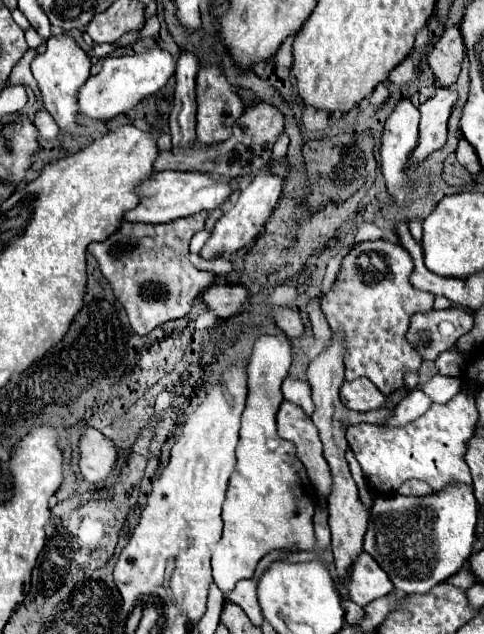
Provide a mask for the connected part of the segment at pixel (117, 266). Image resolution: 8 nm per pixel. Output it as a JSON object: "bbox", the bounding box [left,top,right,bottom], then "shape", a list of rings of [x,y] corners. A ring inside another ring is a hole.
{"bbox":[88,211,216,335],"shape":[[[202,211],[202,213],[194,213],[190,217],[174,219],[174,221],[168,221],[168,223],[156,223],[156,225],[154,223],[124,221],[122,227],[114,235],[110,235],[106,241],[88,245],[88,251],[96,257],[100,269],[102,269],[102,275],[110,281],[114,295],[124,305],[128,319],[130,319],[130,325],[136,333],[146,335],[148,331],[152,331],[154,327],[158,327],[166,321],[180,319],[180,317],[188,315],[190,309],[194,307],[194,301],[202,295],[202,289],[206,291],[214,283],[216,273],[200,271],[198,267],[194,267],[190,263],[190,251],[188,251],[192,235],[204,229],[206,217],[208,217],[208,213]]]}

